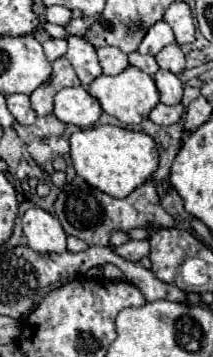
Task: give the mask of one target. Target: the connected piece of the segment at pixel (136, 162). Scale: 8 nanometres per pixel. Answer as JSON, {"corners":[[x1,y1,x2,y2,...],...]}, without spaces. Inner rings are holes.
{"corners":[[91,126,75,130,69,138,71,160,75,172,93,188,113,196,125,198,139,188,157,170,159,152,151,136,143,132,131,132,117,126]]}

